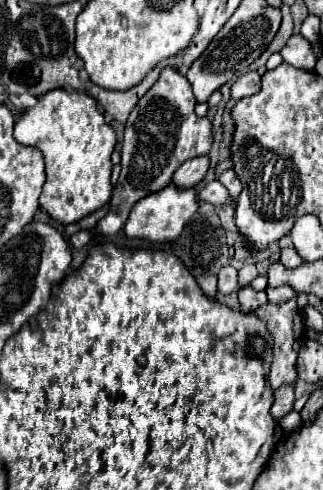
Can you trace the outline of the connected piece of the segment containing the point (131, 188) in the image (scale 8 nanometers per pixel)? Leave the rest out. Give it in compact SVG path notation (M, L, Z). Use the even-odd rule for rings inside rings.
M165 66L159 74L159 80L129 114L121 146L121 176L113 188L109 214L97 224L95 234L117 234L123 228L135 202L165 188L171 182L173 172L177 172L185 160L209 154L213 146L213 124L209 118L195 116L195 104L197 102L193 90L189 88L185 76L177 68Z

